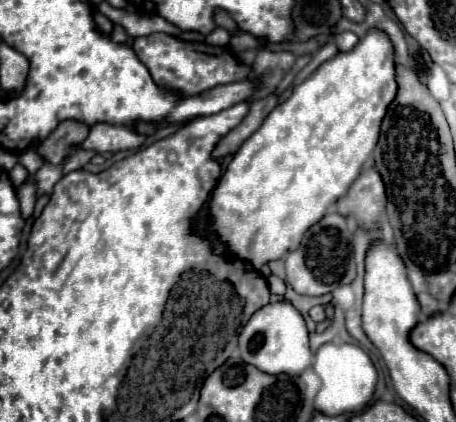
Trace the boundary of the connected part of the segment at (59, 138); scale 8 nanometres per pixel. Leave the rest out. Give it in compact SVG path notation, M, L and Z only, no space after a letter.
M66 119L40 143L40 153L50 163L62 163L64 157L74 153L72 143L84 141L88 131L90 131L90 127L86 123Z

